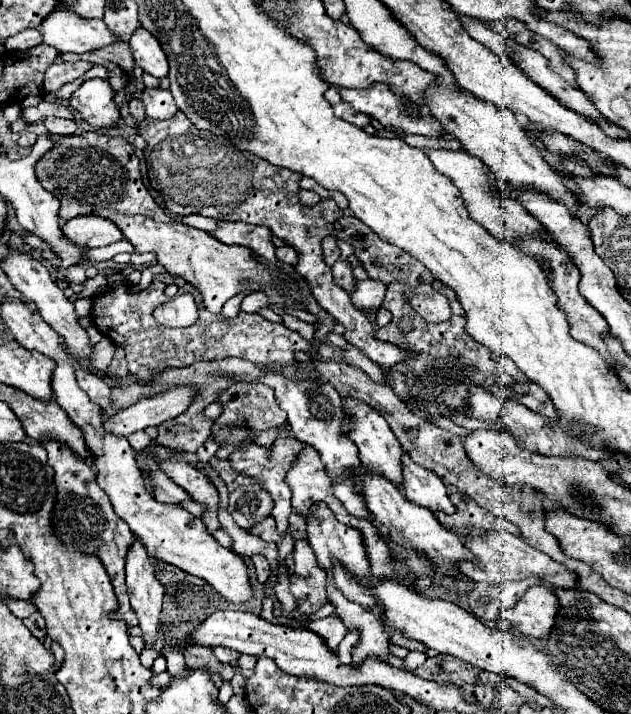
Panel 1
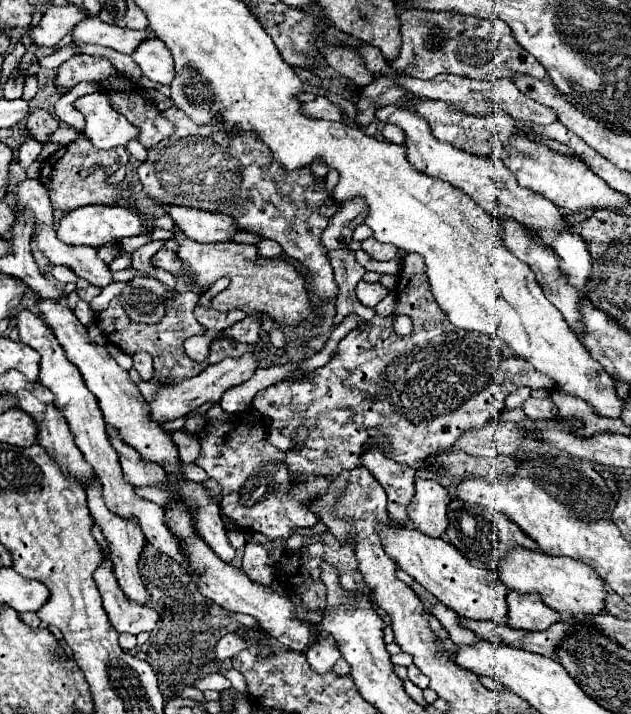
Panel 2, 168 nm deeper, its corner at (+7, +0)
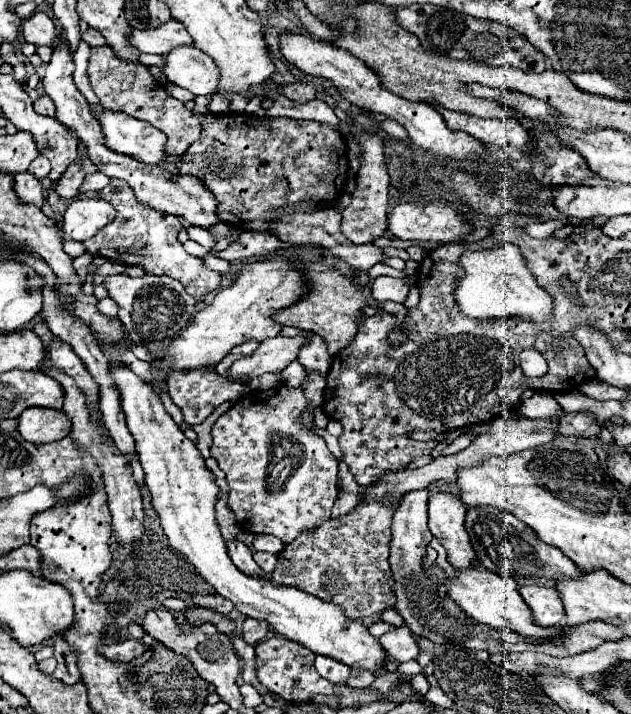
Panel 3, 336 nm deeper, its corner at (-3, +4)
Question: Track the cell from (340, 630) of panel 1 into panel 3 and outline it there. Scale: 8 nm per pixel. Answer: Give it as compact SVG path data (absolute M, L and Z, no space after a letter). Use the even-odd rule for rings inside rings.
M316 656L314 666L322 678L336 682L336 684L346 684L346 680L350 676L350 666L342 664L340 660L334 660L330 656Z

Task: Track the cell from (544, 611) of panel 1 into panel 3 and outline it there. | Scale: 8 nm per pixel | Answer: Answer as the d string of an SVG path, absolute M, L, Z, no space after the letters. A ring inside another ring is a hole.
M522 586L520 596L532 610L532 618L538 626L556 626L564 618L560 596L548 586Z

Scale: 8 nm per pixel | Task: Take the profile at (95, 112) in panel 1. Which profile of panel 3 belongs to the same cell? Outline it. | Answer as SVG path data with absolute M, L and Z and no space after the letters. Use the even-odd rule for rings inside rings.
M108 108L100 110L98 120L110 150L134 156L144 164L158 164L164 160L166 136L152 124Z

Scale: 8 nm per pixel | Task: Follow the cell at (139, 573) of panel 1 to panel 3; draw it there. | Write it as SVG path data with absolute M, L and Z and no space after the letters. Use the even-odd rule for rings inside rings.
M46 358L42 368L42 372L46 372L48 376L56 378L60 382L60 386L64 388L64 412L72 422L72 432L70 438L74 440L78 450L86 450L94 460L96 466L102 472L102 480L104 480L104 490L108 494L108 510L110 510L110 526L112 526L112 534L116 536L120 546L128 546L136 540L142 538L144 534L144 510L142 510L142 496L140 496L140 488L136 486L134 478L132 478L132 468L126 462L126 458L122 456L122 452L118 452L118 448L114 446L114 442L110 440L110 434L106 434L106 428L102 424L94 424L90 420L90 412L84 404L84 396L80 392L80 388L74 384L74 380L70 376L64 376L64 372L58 372L52 368L50 360Z

